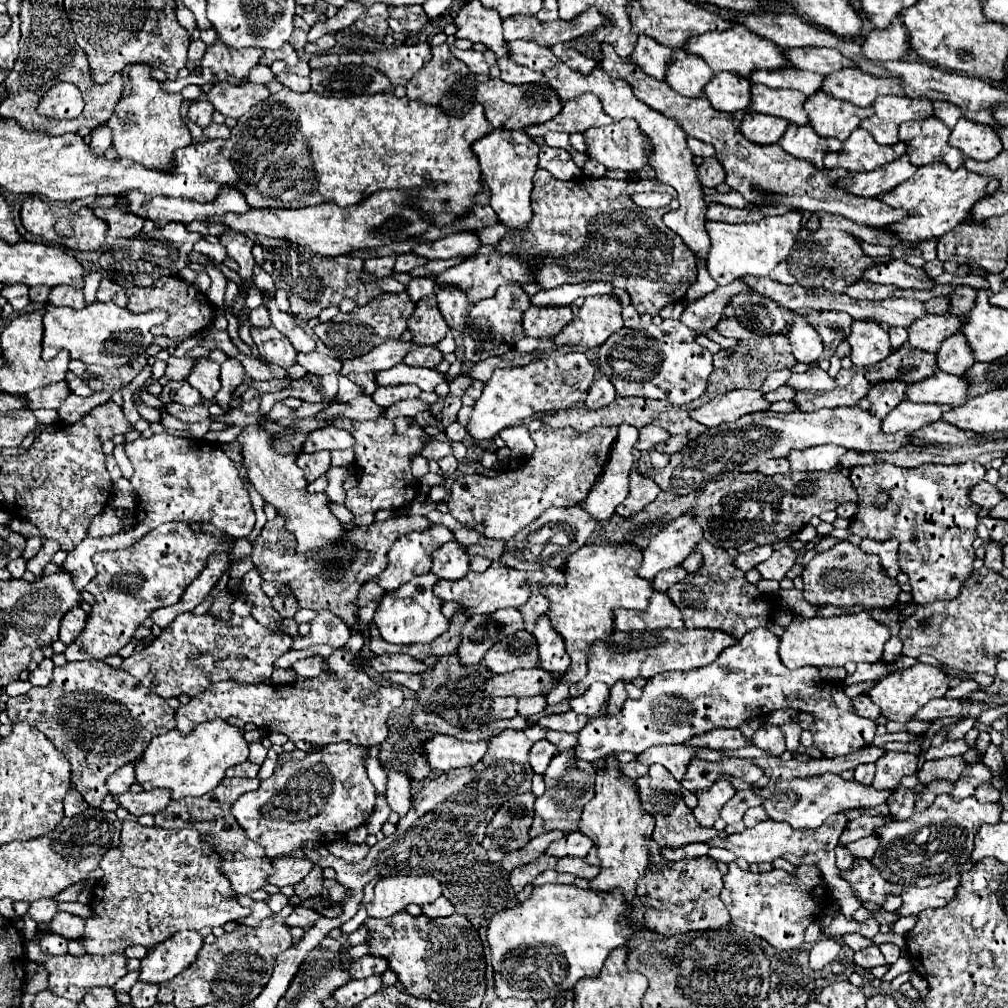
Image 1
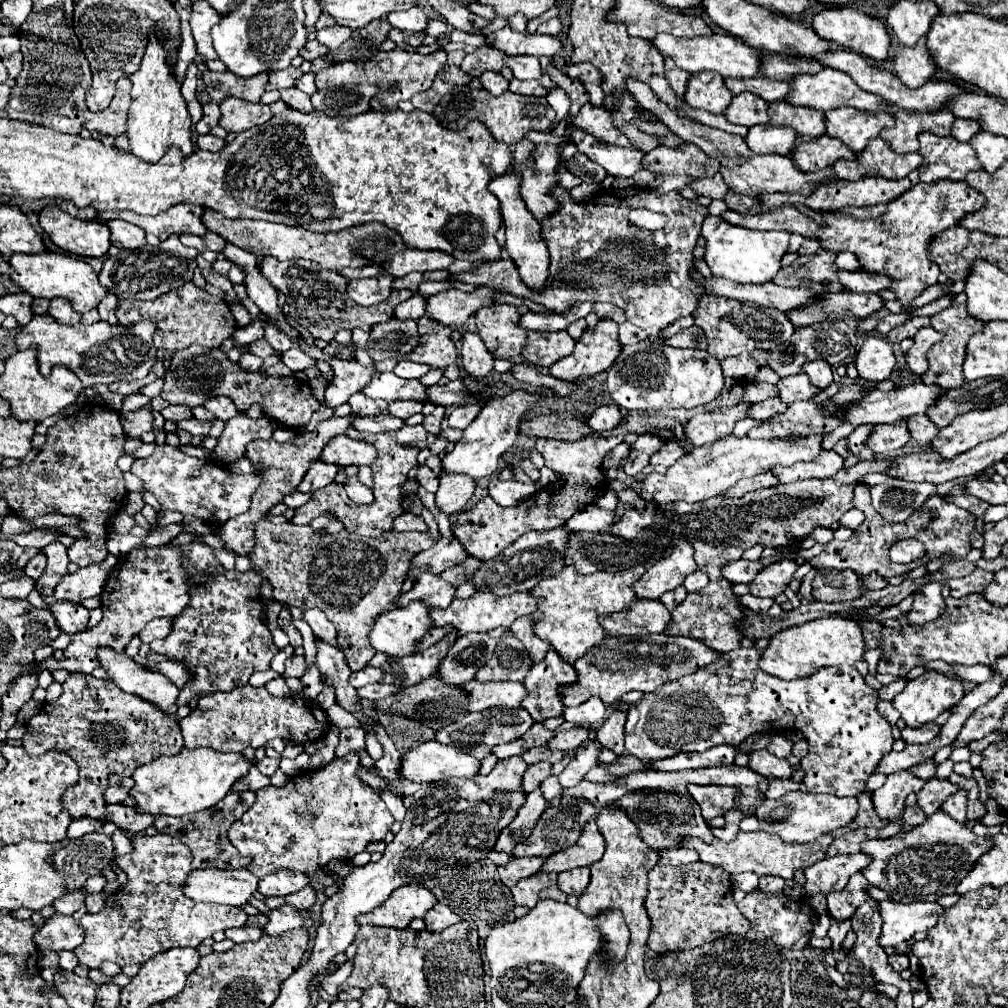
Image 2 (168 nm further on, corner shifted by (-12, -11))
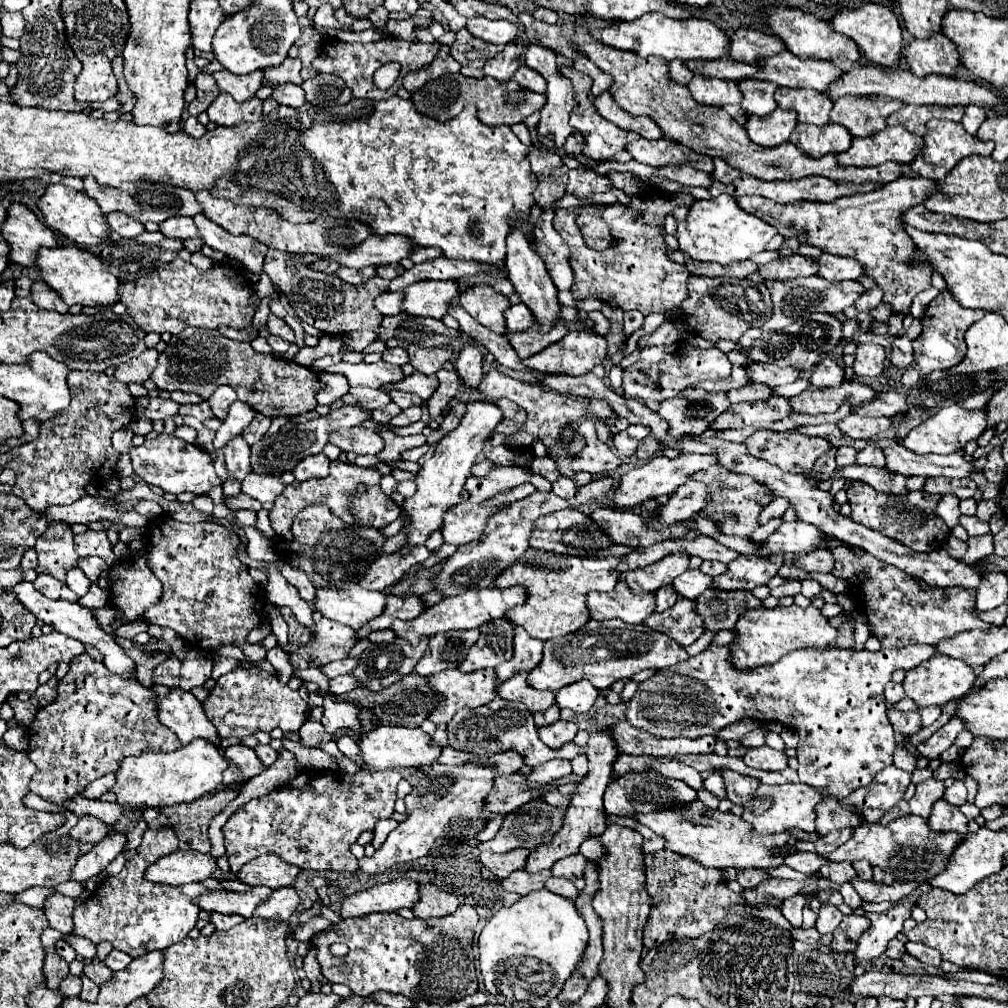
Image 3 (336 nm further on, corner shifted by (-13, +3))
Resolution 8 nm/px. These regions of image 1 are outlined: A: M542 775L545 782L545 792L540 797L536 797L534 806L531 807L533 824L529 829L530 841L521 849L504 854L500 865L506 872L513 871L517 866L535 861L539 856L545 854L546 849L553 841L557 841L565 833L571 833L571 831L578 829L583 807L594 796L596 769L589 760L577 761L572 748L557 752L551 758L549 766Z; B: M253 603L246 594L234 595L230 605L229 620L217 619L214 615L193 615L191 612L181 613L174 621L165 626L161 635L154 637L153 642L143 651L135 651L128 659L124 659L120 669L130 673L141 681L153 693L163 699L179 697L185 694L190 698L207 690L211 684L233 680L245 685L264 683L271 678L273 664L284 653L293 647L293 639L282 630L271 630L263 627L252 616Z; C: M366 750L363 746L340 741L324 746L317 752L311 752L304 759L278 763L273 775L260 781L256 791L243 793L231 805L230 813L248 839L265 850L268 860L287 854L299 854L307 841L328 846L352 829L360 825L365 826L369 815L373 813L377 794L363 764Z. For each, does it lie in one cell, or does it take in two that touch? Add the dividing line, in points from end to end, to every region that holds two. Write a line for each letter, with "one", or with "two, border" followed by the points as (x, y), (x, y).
A: two, border (564, 833), (562, 831), (549, 831), (530, 838)
B: one
C: one

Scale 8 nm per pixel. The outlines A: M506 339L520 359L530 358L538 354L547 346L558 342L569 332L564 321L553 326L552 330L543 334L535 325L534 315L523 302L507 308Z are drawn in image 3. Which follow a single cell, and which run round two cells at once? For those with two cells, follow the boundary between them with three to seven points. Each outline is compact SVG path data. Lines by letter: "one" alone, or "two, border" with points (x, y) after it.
A: two, border (534, 325), (532, 324), (522, 331), (506, 333)

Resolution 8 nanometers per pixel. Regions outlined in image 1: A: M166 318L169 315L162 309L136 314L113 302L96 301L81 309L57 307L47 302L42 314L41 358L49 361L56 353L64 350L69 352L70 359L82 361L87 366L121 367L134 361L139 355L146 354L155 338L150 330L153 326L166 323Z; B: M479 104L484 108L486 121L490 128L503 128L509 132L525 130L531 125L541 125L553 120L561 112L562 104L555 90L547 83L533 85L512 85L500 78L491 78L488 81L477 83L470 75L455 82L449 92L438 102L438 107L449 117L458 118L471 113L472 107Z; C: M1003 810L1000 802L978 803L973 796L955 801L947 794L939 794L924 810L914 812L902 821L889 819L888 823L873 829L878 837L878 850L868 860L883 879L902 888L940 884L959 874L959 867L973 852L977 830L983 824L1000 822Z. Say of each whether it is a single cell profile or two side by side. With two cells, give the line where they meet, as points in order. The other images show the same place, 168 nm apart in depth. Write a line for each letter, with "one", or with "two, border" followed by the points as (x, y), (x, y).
A: one
B: one
C: one

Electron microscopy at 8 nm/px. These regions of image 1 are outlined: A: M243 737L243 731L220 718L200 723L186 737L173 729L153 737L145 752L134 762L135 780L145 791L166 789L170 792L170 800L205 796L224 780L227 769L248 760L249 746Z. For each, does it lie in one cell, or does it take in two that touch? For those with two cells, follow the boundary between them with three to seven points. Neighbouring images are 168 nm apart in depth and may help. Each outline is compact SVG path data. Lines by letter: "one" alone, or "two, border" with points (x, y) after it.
A: one

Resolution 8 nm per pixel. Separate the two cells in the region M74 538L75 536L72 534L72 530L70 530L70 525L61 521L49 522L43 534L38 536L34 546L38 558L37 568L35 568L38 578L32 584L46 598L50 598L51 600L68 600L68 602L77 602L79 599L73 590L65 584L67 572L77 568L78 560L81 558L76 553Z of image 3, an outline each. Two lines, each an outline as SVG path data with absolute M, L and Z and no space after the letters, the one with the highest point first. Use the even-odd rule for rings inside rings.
M49 522L34 546L38 558L35 571L65 581L67 572L77 568L81 558L76 553L74 538L70 525L66 522Z
M38 573L38 578L32 582L34 588L44 594L51 600L68 600L68 602L77 602L79 598L65 581L58 580L54 576Z

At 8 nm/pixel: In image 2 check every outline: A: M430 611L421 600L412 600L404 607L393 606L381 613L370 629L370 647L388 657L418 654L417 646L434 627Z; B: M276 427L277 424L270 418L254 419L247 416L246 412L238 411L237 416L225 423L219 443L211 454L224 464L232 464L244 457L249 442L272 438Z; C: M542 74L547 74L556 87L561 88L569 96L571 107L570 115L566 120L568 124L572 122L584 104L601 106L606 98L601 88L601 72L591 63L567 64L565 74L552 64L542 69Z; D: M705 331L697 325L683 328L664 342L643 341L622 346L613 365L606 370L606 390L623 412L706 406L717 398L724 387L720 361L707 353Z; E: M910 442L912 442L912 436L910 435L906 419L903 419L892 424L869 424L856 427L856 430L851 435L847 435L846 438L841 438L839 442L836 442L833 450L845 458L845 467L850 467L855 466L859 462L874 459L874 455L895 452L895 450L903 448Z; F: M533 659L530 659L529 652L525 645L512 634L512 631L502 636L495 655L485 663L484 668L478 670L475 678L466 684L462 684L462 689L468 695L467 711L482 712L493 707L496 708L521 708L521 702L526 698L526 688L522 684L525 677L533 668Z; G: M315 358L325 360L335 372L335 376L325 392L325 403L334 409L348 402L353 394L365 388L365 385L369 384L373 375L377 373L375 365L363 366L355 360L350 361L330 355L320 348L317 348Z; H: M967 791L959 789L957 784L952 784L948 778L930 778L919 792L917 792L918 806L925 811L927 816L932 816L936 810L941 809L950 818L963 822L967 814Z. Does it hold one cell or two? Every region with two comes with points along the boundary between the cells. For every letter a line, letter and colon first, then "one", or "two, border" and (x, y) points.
A: one
B: one
C: two, border (565, 73), (582, 84), (588, 93), (590, 102)
D: two, border (663, 342), (676, 347), (705, 349)
E: two, border (876, 425), (865, 440), (865, 444), (874, 454)
F: two, border (474, 679), (478, 681), (516, 680), (521, 682)
G: one
H: two, border (960, 789), (955, 791), (940, 808)

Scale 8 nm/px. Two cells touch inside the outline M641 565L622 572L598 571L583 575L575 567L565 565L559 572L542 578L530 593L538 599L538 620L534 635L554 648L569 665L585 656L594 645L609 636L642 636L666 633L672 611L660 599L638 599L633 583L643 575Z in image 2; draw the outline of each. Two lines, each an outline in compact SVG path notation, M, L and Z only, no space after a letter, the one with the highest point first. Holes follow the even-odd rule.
M565 565L559 572L542 578L530 593L538 599L538 620L534 623L534 635L541 637L554 648L569 665L585 656L594 645L607 637L599 618L616 612L623 612L637 603L633 583L643 575L641 565L622 572L598 571L583 575L575 567Z
M637 599L637 603L623 612L603 615L601 627L609 636L642 636L666 633L672 621L672 611L667 610L660 599Z

